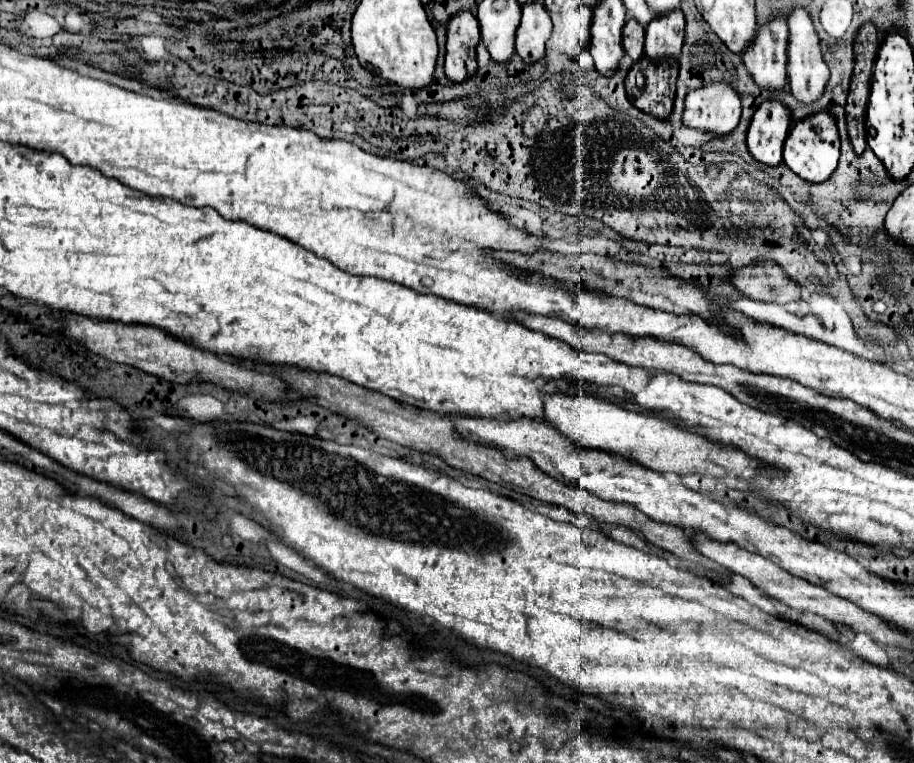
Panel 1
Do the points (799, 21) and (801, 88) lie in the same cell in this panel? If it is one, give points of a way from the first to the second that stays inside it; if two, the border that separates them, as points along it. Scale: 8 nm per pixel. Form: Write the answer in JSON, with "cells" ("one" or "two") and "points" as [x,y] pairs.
{"cells":"one","points":[[807,70],[800,85]]}

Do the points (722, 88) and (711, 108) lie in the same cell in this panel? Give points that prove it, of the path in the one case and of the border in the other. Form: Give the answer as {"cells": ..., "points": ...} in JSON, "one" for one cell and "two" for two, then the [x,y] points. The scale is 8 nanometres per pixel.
{"cells":"one","points":[[717,98]]}

